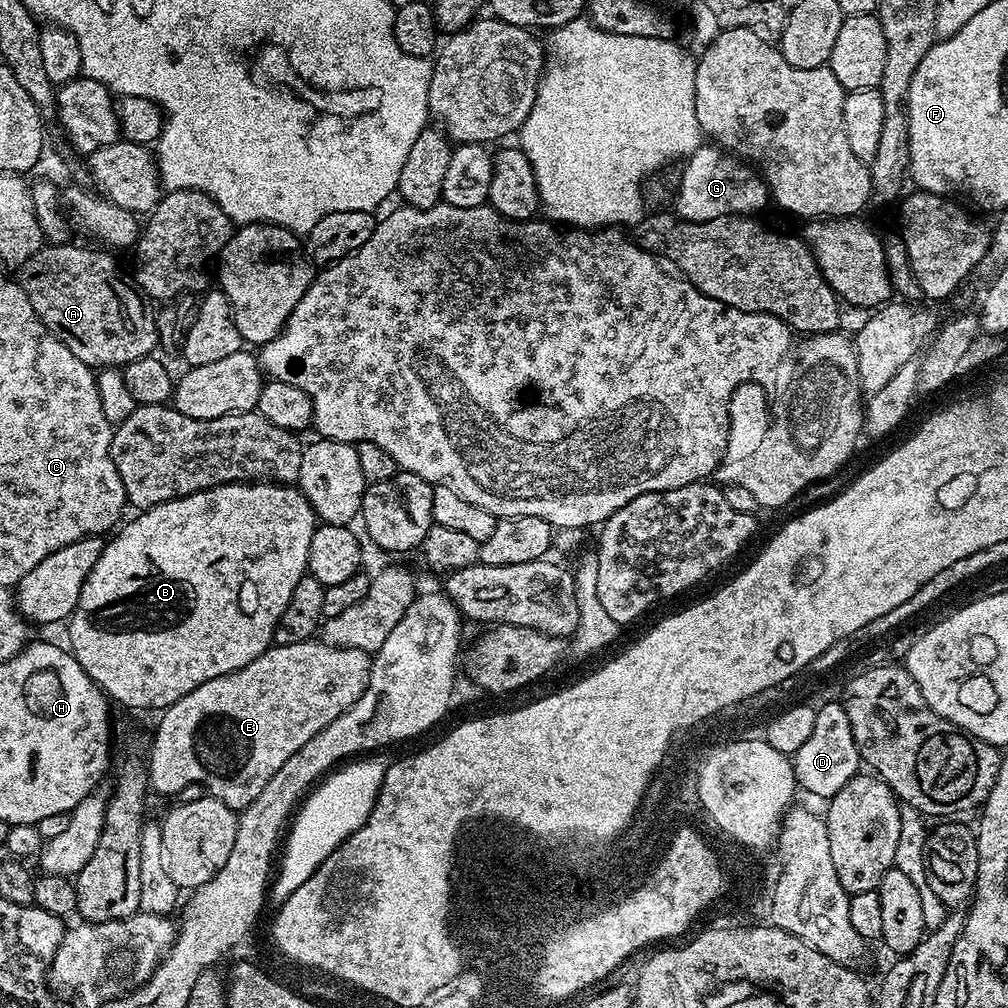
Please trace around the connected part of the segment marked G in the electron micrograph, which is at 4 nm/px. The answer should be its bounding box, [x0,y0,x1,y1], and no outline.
[674,146,770,220]

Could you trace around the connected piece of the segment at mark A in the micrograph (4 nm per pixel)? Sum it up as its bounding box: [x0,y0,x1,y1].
[18,242,157,370]

